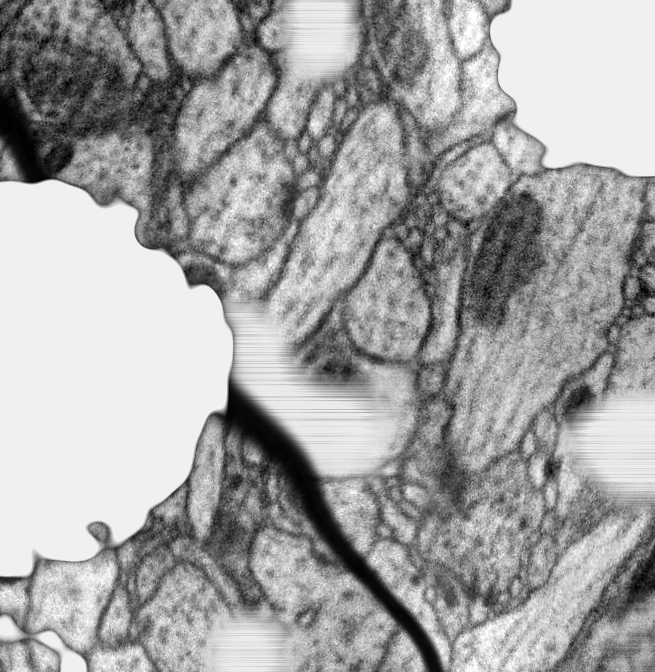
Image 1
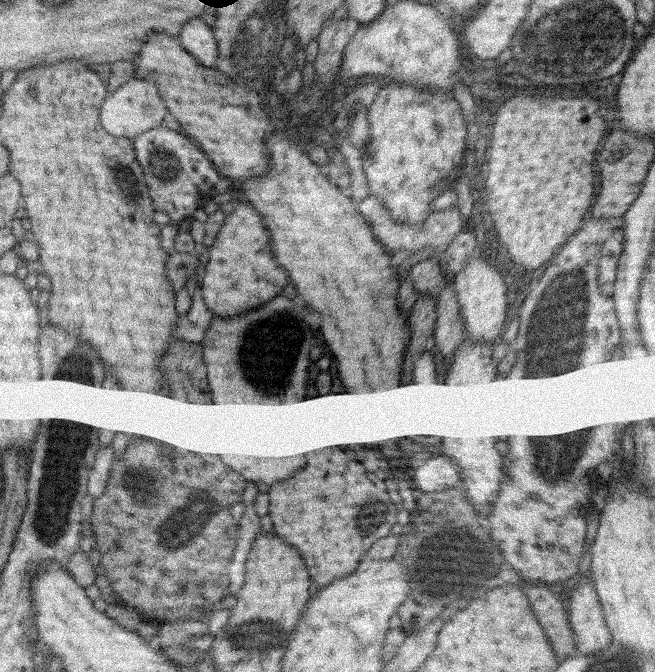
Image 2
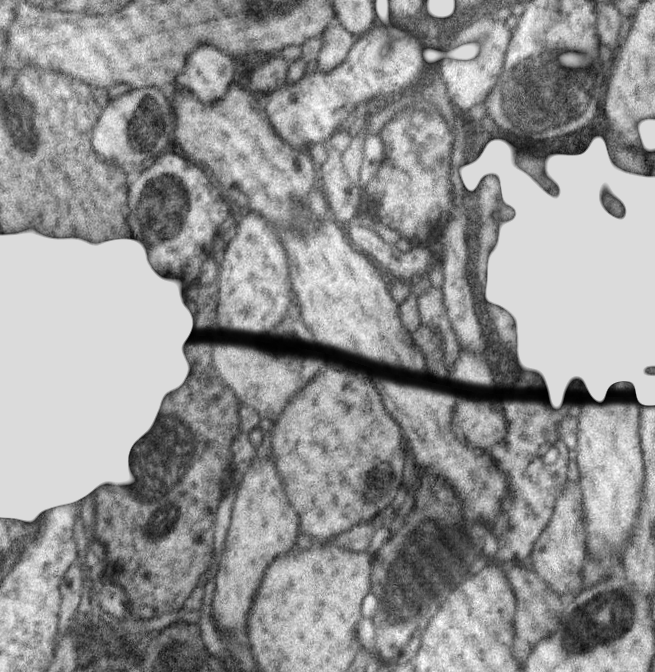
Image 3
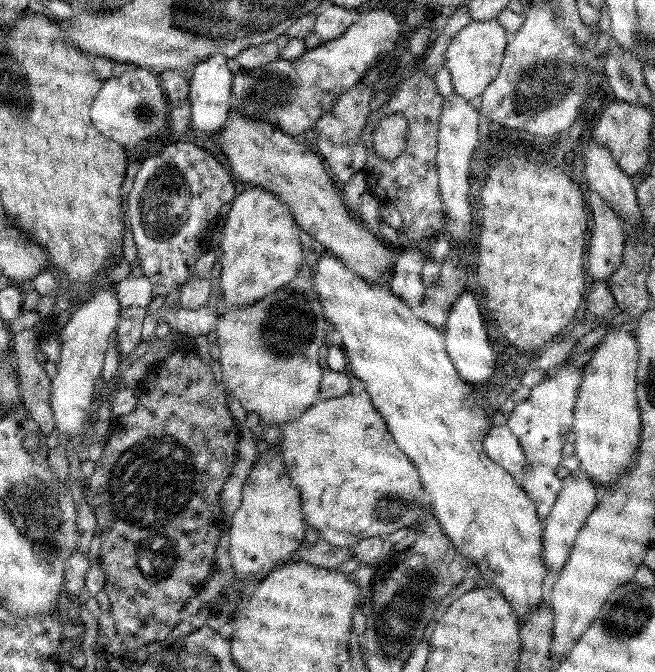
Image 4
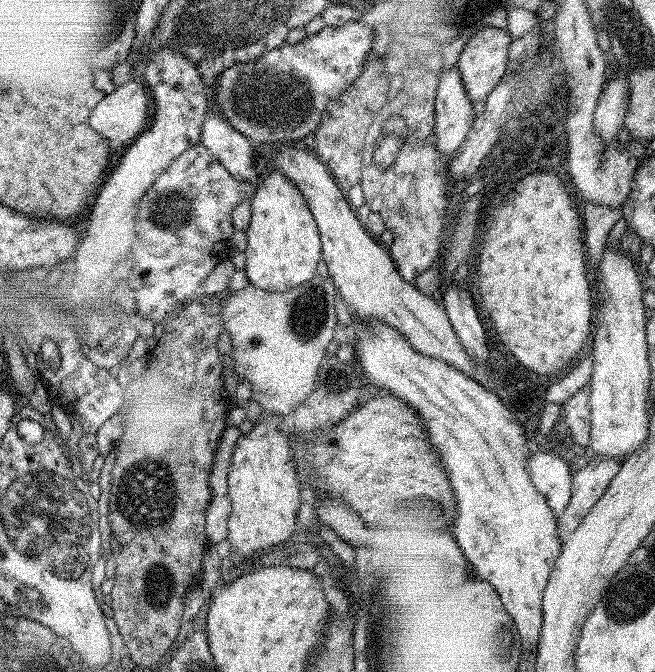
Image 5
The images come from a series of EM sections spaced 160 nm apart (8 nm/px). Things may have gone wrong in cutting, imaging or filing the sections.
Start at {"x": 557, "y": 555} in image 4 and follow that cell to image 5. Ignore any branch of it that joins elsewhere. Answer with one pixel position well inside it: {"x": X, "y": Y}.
{"x": 591, "y": 482}

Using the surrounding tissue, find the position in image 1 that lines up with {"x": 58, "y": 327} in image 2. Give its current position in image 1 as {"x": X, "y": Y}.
{"x": 602, "y": 346}

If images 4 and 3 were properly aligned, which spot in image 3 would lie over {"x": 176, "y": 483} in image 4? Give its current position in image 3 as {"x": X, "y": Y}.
{"x": 177, "y": 466}

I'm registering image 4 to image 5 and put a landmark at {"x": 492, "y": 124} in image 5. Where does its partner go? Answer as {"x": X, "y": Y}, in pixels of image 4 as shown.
{"x": 492, "y": 125}

